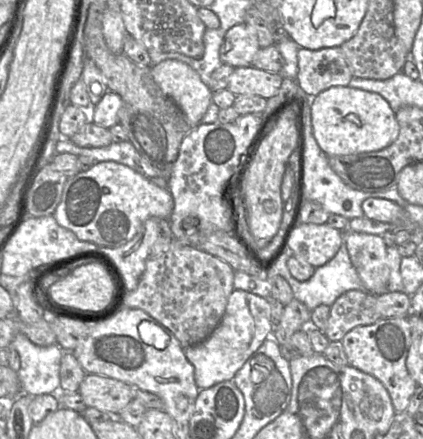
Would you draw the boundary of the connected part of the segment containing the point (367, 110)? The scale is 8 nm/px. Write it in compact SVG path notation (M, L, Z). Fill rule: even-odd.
M349 86L330 87L312 98L311 122L314 138L328 157L378 151L399 135L395 113L380 94Z

